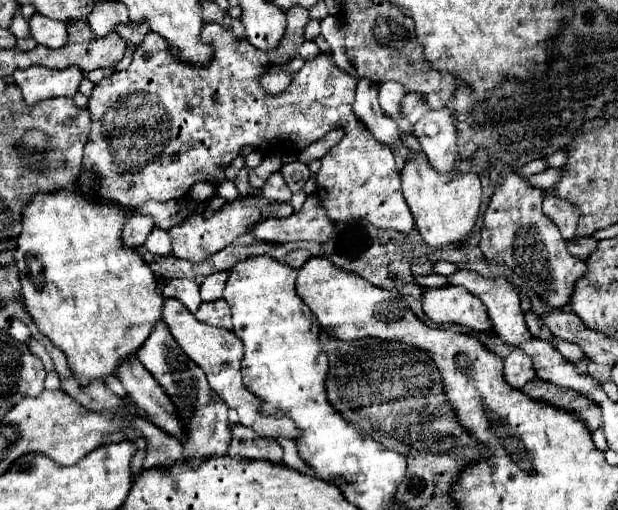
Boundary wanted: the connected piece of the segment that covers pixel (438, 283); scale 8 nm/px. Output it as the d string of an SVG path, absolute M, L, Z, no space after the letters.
M430 273L430 275L414 275L414 281L420 285L420 287L442 287L442 285L446 285L446 277L442 277L442 275L434 275L434 273Z

